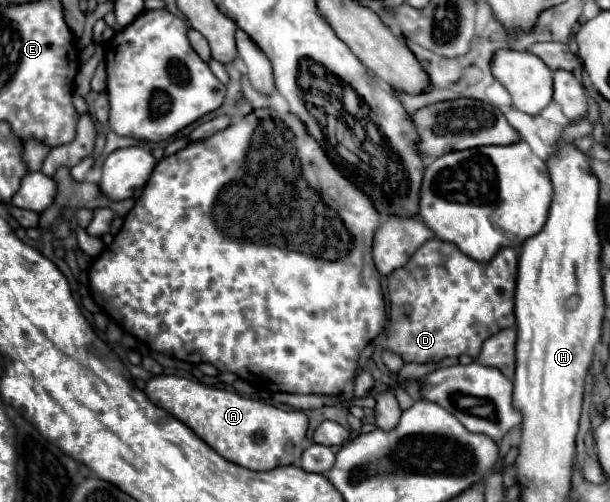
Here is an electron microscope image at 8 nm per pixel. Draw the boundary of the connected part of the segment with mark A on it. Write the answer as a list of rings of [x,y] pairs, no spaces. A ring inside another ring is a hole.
[[[177,375],[151,377],[145,385],[145,393],[157,407],[191,427],[221,457],[241,467],[269,471],[279,465],[291,465],[305,449],[307,417],[300,410],[285,411],[264,400]]]

